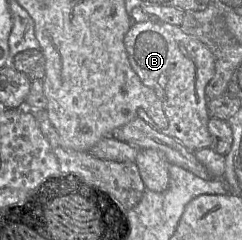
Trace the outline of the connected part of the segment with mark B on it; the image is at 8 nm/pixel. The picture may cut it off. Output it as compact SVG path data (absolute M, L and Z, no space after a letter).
M149 20L133 22L124 37L129 63L141 82L154 90L168 119L166 128L159 128L147 113L139 108L137 116L156 131L173 137L188 150L210 148L212 138L208 130L205 88L214 76L214 56L201 41L175 26Z

